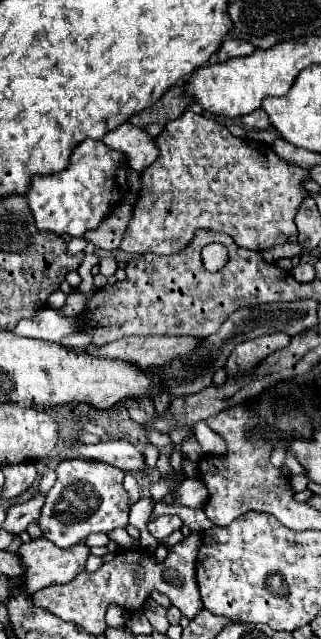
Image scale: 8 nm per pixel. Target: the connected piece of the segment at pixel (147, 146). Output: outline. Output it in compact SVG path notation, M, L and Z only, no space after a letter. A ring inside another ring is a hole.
M121 124L119 128L105 134L103 140L105 146L125 154L127 164L133 170L143 170L143 166L147 168L149 162L153 162L159 152L153 138L149 138L143 128L135 128L131 124Z

